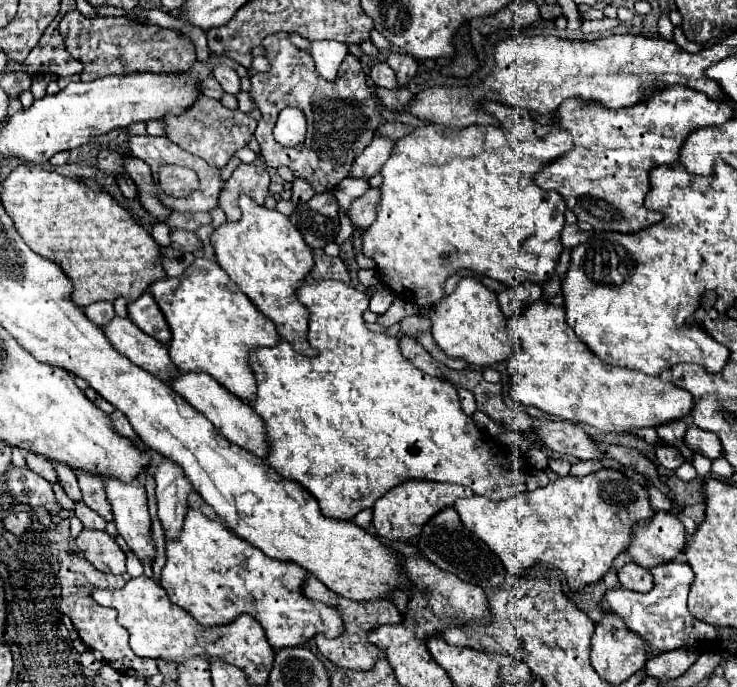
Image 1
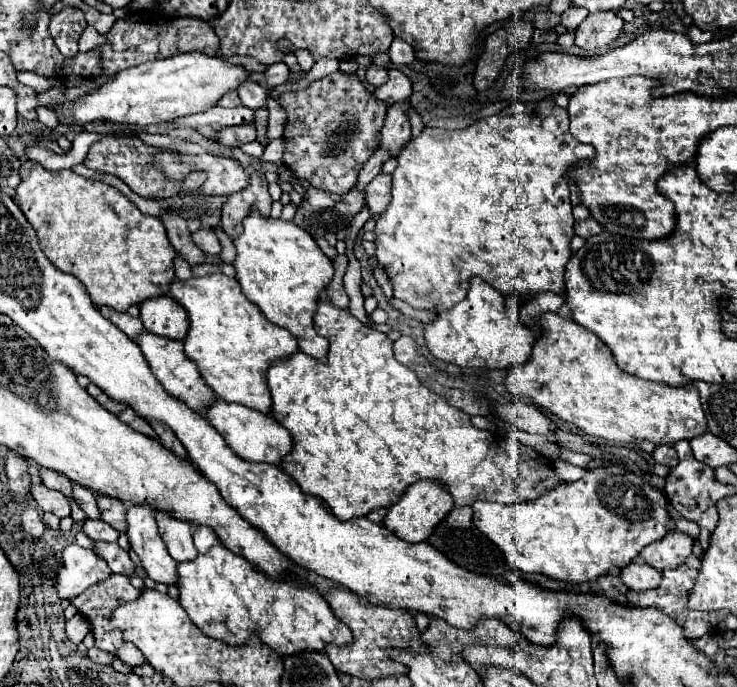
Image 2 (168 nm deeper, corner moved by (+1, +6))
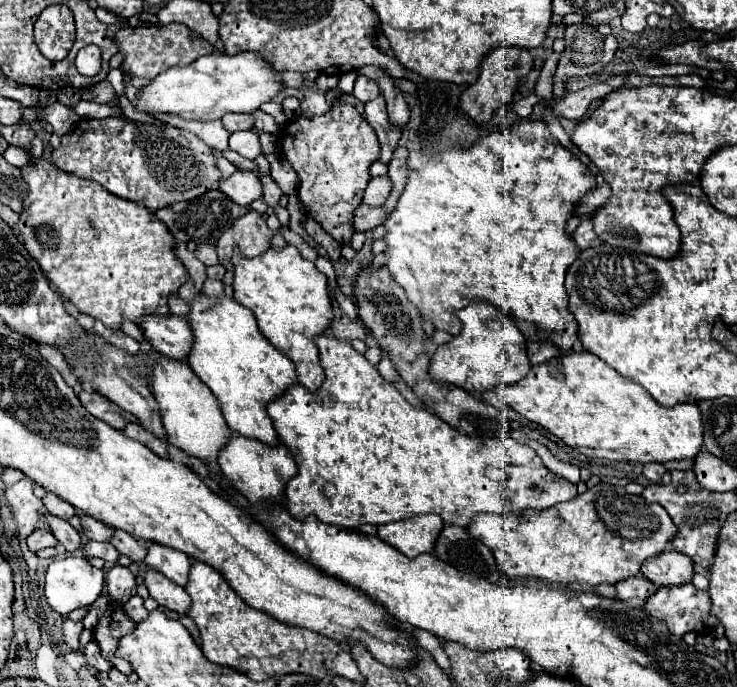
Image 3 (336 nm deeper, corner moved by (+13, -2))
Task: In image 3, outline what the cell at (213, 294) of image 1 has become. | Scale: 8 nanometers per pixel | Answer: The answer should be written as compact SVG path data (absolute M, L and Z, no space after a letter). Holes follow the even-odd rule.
M199 294L189 306L191 312L187 318L191 320L195 344L187 364L217 396L229 428L241 436L261 440L267 446L281 444L277 432L271 428L267 404L283 396L285 390L297 382L293 362L269 344L259 332L251 310L237 304L233 298L209 298Z

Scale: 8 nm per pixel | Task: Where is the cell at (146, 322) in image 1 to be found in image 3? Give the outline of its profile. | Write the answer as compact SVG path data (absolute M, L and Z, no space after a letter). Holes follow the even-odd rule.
M149 316L149 318L143 318L141 322L141 328L145 332L145 338L151 342L151 346L165 354L167 358L173 358L173 360L185 360L189 356L189 350L193 348L193 330L189 330L189 320L185 318L177 318L177 316Z

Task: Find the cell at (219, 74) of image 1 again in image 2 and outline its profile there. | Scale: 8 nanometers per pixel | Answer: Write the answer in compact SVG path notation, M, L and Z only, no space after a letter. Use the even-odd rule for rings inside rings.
M241 82L239 84L239 88L237 88L237 94L239 94L239 98L241 98L241 104L243 106L247 106L247 108L261 108L261 106L265 106L265 90L259 86L259 84L255 84L255 82Z

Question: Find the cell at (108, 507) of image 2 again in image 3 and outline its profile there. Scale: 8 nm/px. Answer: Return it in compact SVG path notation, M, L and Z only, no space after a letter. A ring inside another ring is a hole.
M113 530L113 542L111 542L123 556L127 556L131 562L143 562L147 556L147 546L137 542L131 534L123 530Z

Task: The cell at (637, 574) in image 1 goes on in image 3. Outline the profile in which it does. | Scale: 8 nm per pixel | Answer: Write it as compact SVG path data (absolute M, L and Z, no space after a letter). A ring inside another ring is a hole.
M629 578L629 582L621 582L621 586L615 588L621 600L629 600L629 598L647 600L649 596L653 596L653 592L657 592L657 586L647 578Z

